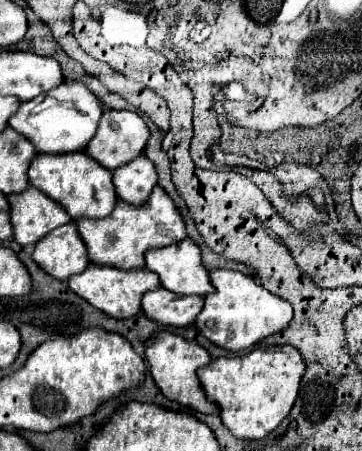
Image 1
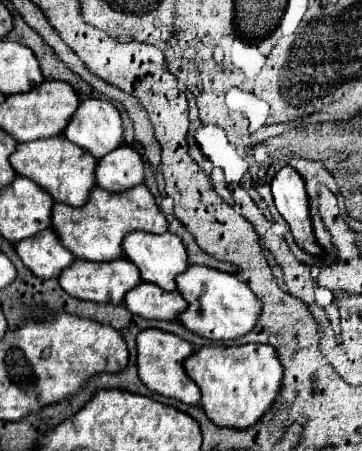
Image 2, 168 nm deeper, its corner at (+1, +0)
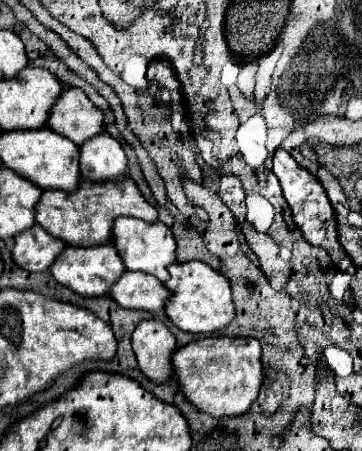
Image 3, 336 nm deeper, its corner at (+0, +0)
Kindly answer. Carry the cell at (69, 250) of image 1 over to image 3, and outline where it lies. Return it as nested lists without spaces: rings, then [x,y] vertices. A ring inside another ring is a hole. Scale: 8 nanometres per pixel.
[[[34,224],[24,234],[14,238],[12,258],[14,262],[28,272],[46,272],[64,252],[66,244],[50,236],[40,224]]]

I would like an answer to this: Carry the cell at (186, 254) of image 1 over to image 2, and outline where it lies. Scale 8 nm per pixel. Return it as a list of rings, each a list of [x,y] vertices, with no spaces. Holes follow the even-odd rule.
[[[135,230],[131,234],[127,234],[123,238],[123,254],[127,260],[131,260],[135,266],[139,266],[139,274],[143,280],[147,282],[153,282],[157,284],[159,288],[167,290],[167,292],[173,292],[177,290],[175,286],[175,276],[185,272],[187,270],[187,252],[181,244],[181,238],[171,234],[171,232],[165,232],[165,234],[145,234],[141,230]]]

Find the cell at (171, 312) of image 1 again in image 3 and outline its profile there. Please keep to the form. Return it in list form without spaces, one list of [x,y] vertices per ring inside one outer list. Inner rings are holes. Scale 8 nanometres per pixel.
[[[126,270],[124,278],[112,286],[110,296],[128,310],[162,312],[166,302],[172,298],[172,292],[150,274],[132,274]]]

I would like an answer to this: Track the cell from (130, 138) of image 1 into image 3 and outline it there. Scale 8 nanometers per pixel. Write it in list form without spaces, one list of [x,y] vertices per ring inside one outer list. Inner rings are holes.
[[[66,88],[60,102],[52,108],[48,128],[66,136],[74,144],[82,144],[104,132],[104,112],[96,108],[82,90]]]

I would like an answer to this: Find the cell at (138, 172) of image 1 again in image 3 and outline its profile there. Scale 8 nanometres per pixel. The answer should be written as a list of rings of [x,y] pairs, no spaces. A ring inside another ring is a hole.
[[[104,132],[80,146],[80,170],[82,178],[94,182],[116,180],[128,174],[128,158],[122,144]]]

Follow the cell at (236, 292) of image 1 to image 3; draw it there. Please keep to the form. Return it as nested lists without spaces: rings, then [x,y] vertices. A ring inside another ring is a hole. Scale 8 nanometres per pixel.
[[[174,262],[168,272],[170,278],[166,286],[174,292],[174,296],[164,312],[174,322],[174,326],[192,334],[210,334],[226,328],[234,320],[236,306],[232,300],[232,284],[224,274],[216,272],[204,262]]]

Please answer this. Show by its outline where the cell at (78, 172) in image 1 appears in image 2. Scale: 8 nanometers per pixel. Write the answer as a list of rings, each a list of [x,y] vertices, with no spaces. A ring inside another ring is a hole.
[[[63,136],[25,144],[17,142],[17,148],[11,154],[9,162],[19,176],[31,178],[39,186],[43,186],[43,190],[47,190],[55,198],[55,202],[63,202],[69,206],[83,206],[89,200],[89,194],[95,186],[93,172],[97,166],[97,158],[93,158],[91,154],[87,154],[87,150],[75,146]]]

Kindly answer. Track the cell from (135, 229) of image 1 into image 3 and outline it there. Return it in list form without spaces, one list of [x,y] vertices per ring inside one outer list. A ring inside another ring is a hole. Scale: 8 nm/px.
[[[118,178],[116,182],[88,182],[80,180],[76,192],[44,190],[38,208],[36,222],[48,230],[54,238],[64,240],[68,246],[102,246],[110,242],[112,224],[120,216],[140,218],[144,222],[156,222],[158,212],[150,206],[132,178]]]

